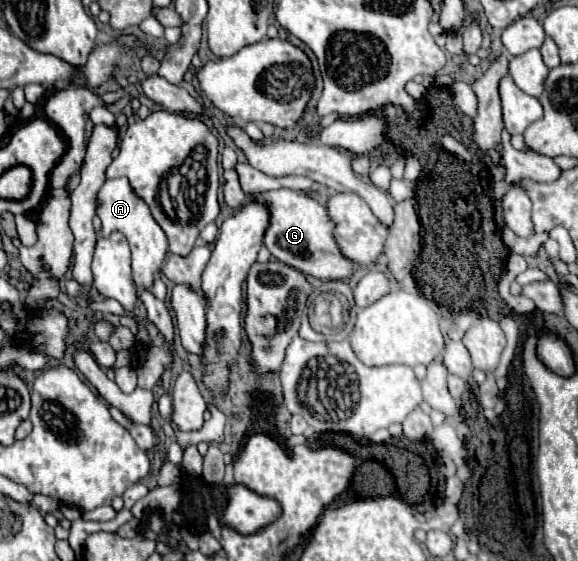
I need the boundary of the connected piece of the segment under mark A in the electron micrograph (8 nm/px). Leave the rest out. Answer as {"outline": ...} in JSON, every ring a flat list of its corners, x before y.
{"outline":[[106,179,102,189,98,191,96,201,98,201,96,215,102,221,100,235,108,237,114,231,120,231,126,235,130,249,132,249,132,271,134,271,136,287,150,289,154,275,160,271,162,261,164,261,166,251,168,251,166,235,164,235,162,227,154,221,150,207,146,205,146,201,142,201,142,197,138,197,134,193,134,189,130,189,130,181,126,181,126,179]]}

